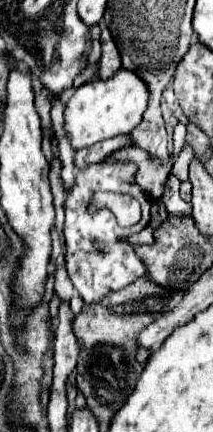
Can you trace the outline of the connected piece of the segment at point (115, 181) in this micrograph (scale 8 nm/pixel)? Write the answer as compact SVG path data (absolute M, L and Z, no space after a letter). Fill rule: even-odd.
M103 160L103 162L77 170L75 184L67 190L65 204L63 204L65 208L63 234L65 234L65 246L67 246L65 266L67 266L67 274L73 286L77 288L83 302L89 306L99 304L111 292L123 290L125 286L133 284L139 276L145 274L145 262L135 254L133 244L125 240L125 236L135 234L143 230L145 226L149 226L149 200L145 192L135 184L135 172L137 172L135 162ZM99 190L123 192L123 194L131 194L133 198L137 198L143 210L141 220L131 228L121 228L117 226L117 220L109 208L97 208L95 212L91 212L89 208L91 208L93 194Z

